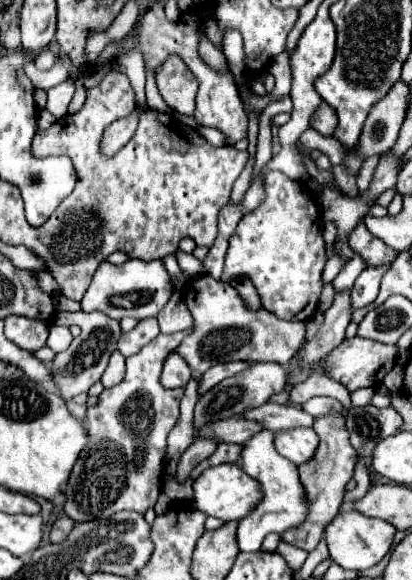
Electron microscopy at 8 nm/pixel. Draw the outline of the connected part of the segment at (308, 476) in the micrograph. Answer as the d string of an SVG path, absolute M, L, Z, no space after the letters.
M330 411L328 415L316 417L314 419L314 431L318 433L318 449L314 451L314 457L302 465L298 465L298 475L300 481L306 489L306 503L308 503L308 515L306 521L294 529L288 529L284 535L280 535L280 539L284 543L294 543L304 551L312 551L324 533L324 527L338 515L344 493L346 493L346 483L352 479L354 475L354 467L358 461L358 453L356 449L352 449L350 441L348 441L348 433L346 433L346 423L344 417L338 411Z

